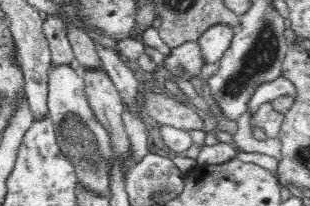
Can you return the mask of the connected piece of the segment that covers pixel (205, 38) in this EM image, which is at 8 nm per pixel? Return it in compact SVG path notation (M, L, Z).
M217 23L210 26L198 38L205 61L219 63L224 54L231 48L233 36L235 36L233 26L227 23Z

